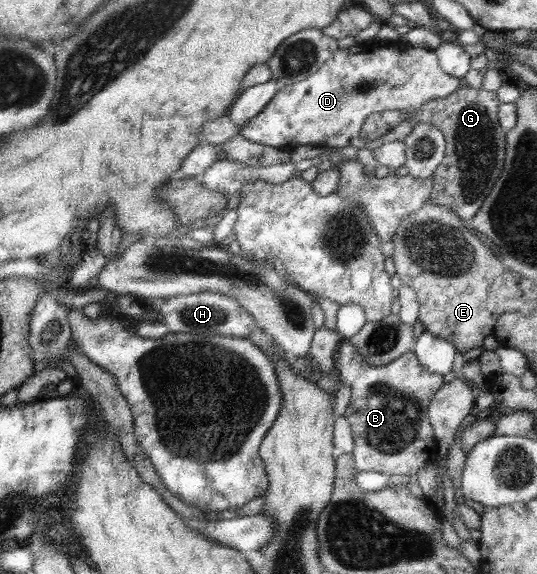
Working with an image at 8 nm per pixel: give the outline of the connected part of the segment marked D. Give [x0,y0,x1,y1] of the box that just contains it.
[239,45,462,151]

